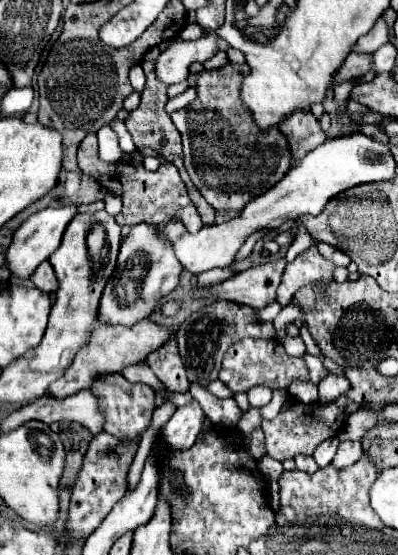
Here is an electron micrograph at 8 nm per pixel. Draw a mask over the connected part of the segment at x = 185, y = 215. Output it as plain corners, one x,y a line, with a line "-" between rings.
89,135
81,141
79,151
77,151
77,163
81,173
93,177
103,189
109,193
115,193
123,199
123,209
117,215
119,225
137,225
137,223
155,223
163,225
171,219
179,219
185,223
185,227
191,233
197,233
203,223
201,217
191,203
187,189
177,173
177,167
173,163
163,163
161,169
155,173
147,171
143,165
133,165
129,161
117,161
117,163
103,163
97,153
97,135

